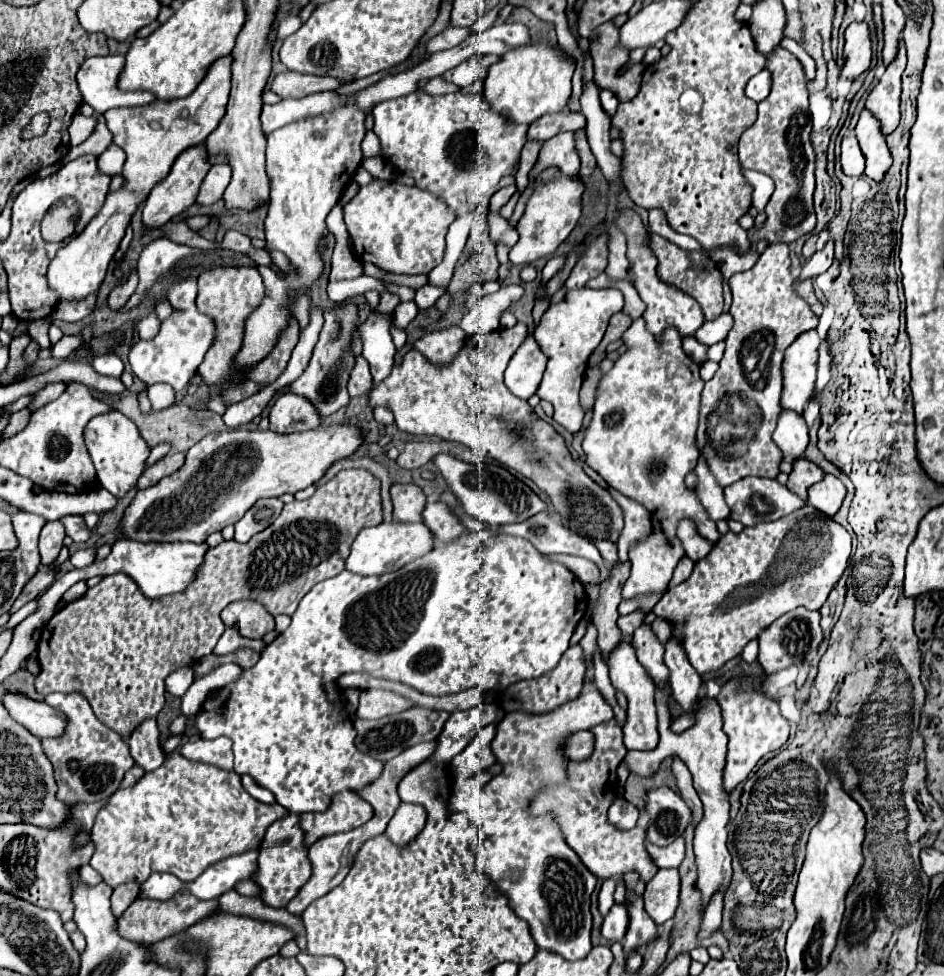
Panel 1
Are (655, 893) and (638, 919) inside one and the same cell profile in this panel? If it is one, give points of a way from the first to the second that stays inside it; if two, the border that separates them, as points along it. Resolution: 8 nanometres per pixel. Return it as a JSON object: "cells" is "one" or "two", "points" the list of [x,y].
{"cells":"two","points":[[644,897],[645,911],[649,914],[649,917],[653,919],[655,925],[658,925],[659,929]]}

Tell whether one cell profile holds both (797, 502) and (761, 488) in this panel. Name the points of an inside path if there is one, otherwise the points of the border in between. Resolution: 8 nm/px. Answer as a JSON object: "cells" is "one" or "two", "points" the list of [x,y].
{"cells":"one","points":[[779,493]]}

